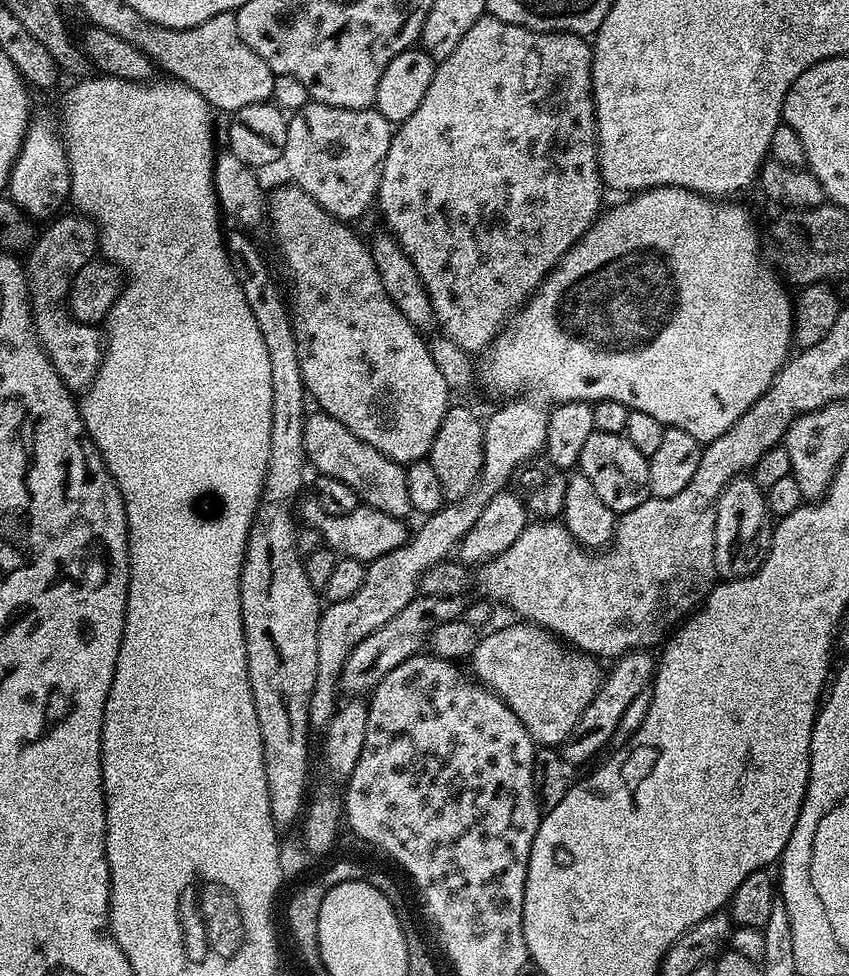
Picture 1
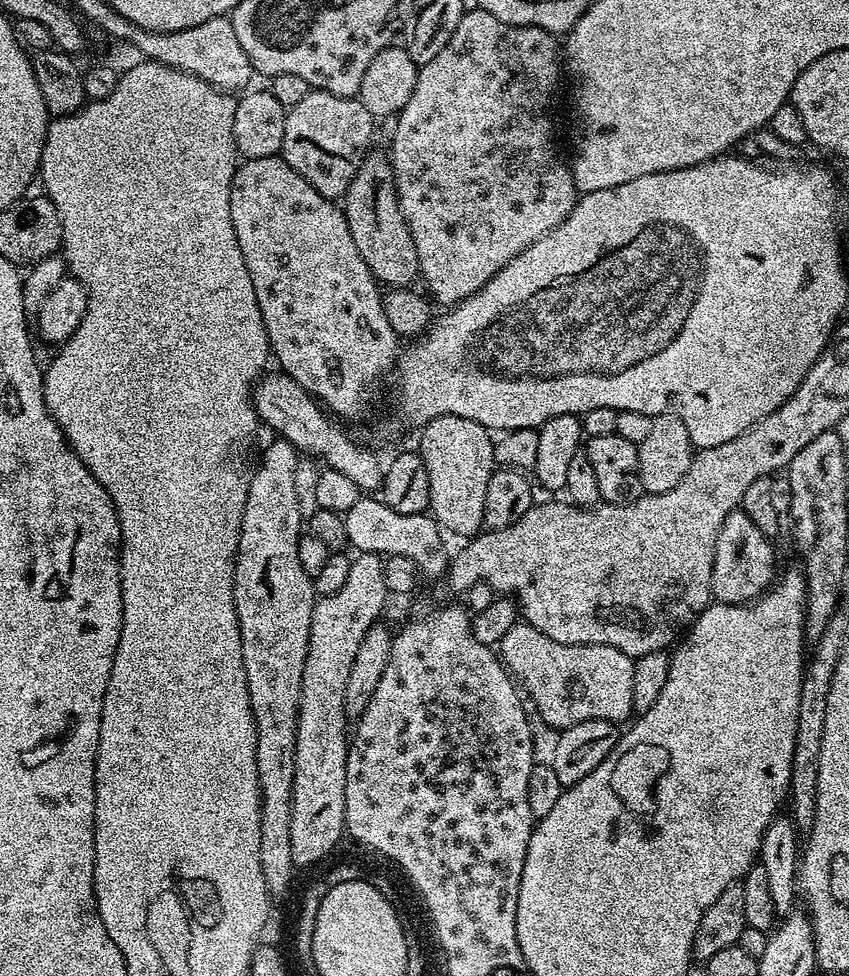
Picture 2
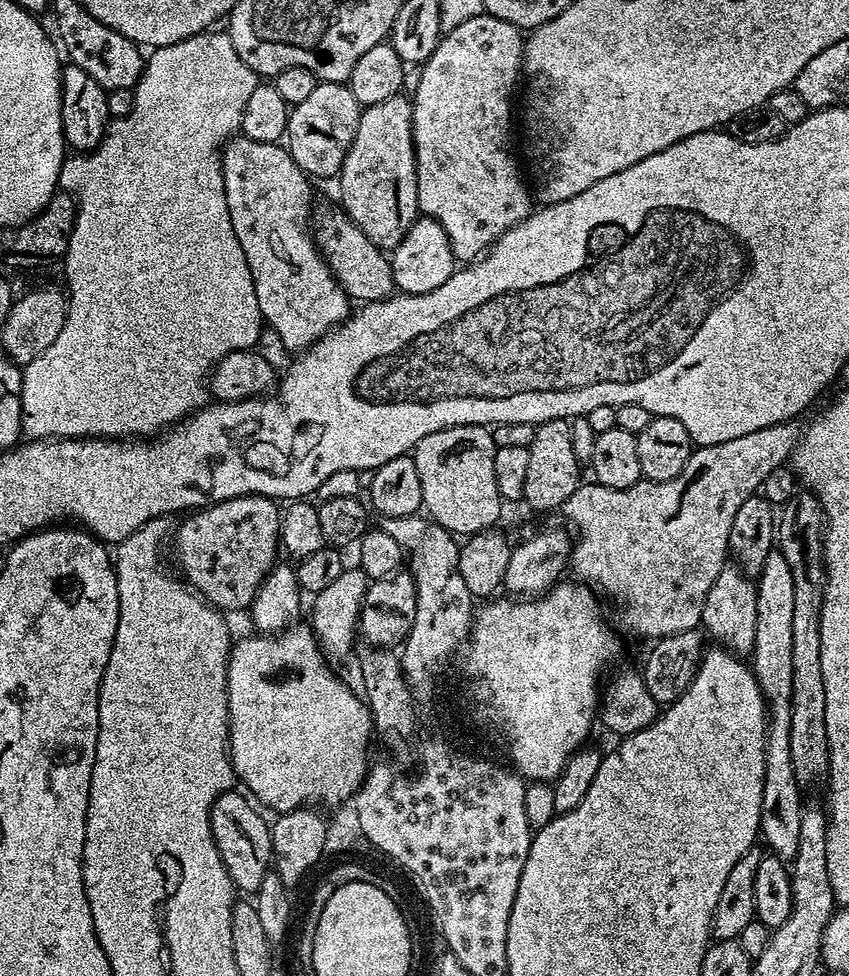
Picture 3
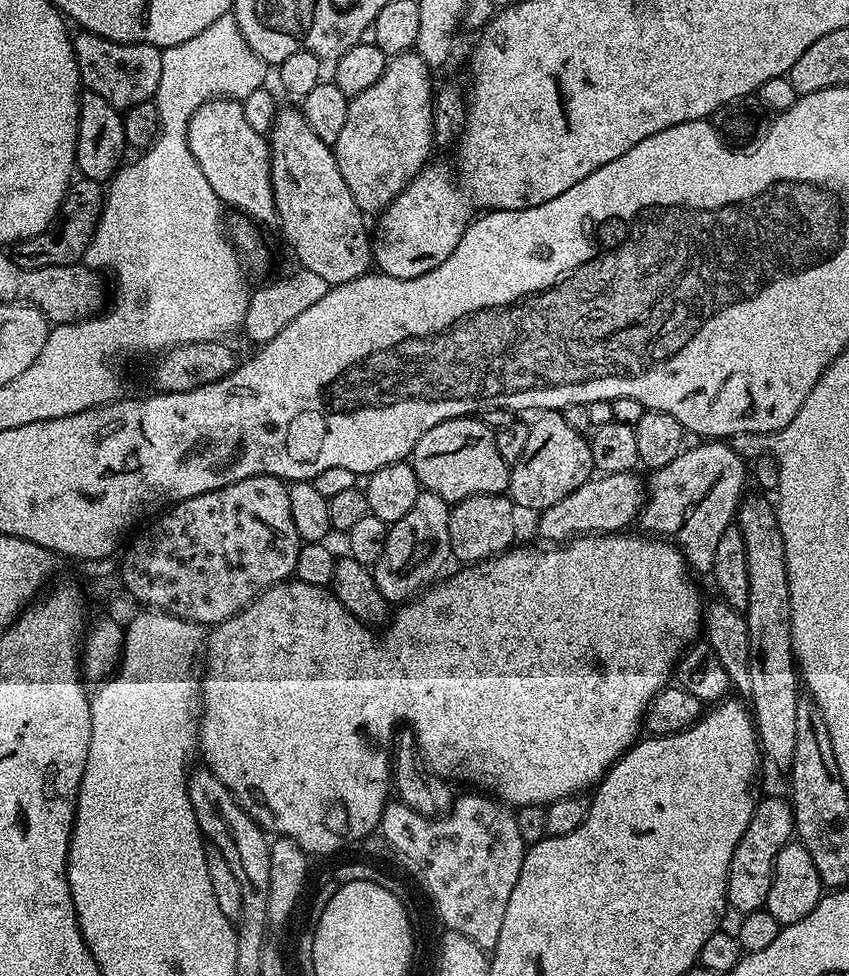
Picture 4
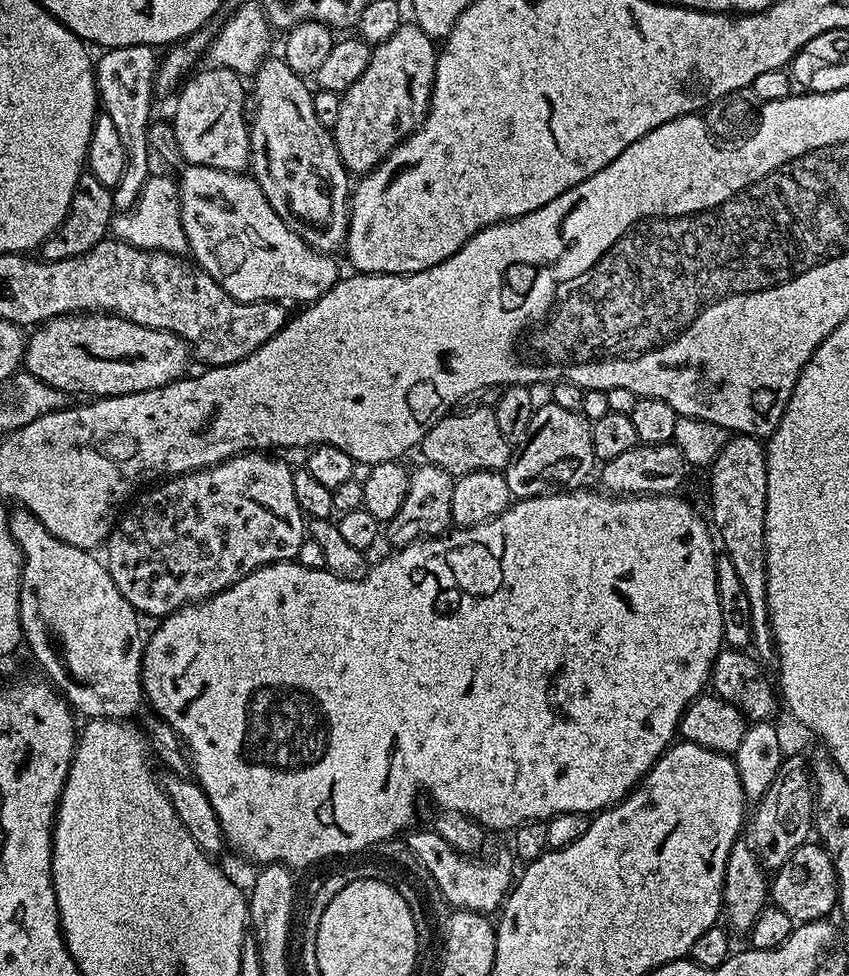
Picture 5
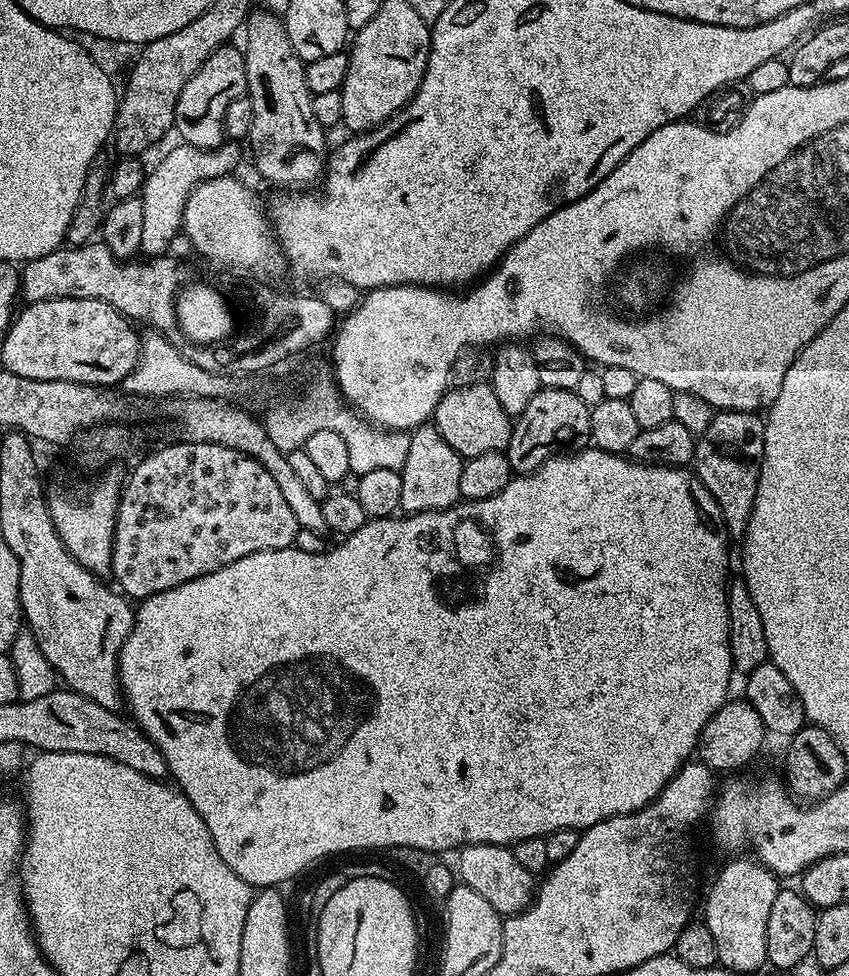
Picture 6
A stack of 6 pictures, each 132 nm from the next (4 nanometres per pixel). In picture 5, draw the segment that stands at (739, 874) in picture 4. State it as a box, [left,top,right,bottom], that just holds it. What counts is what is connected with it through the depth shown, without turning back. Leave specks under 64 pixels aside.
[750,755,814,869]

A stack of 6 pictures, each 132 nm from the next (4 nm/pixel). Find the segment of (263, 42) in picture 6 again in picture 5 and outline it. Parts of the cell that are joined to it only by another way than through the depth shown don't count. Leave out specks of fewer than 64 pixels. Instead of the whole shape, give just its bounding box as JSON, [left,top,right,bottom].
[250,58,350,254]

